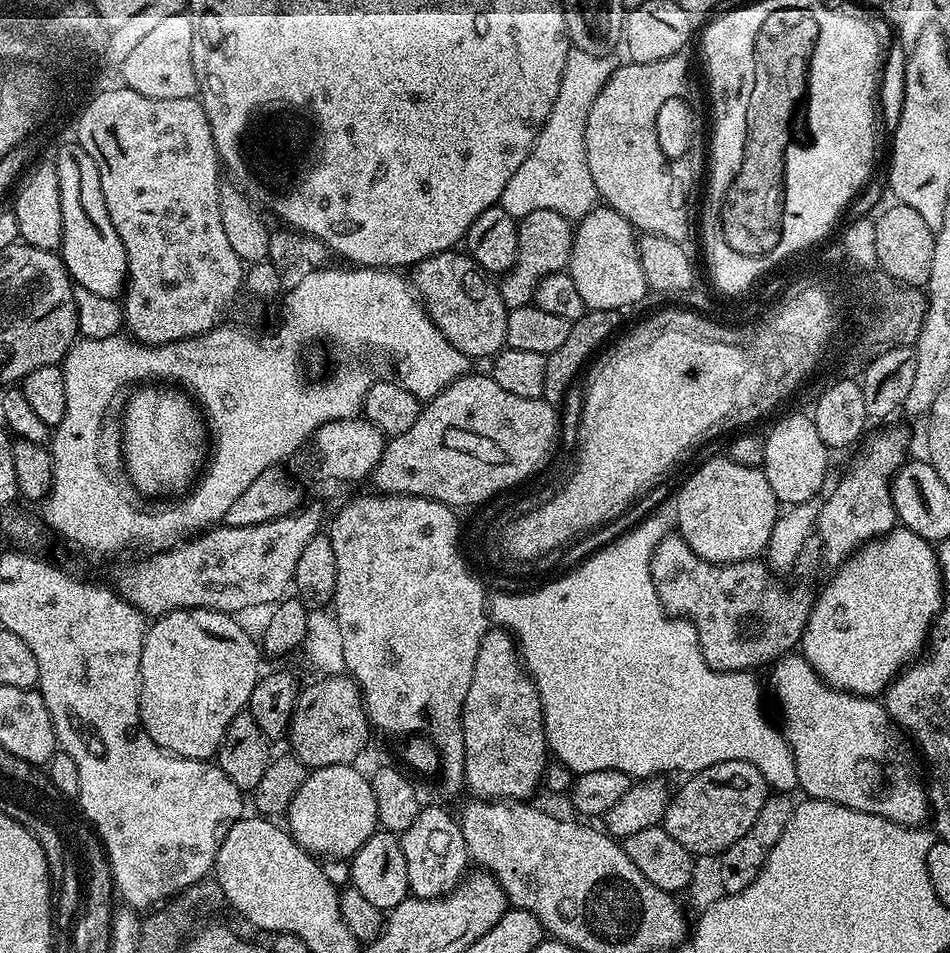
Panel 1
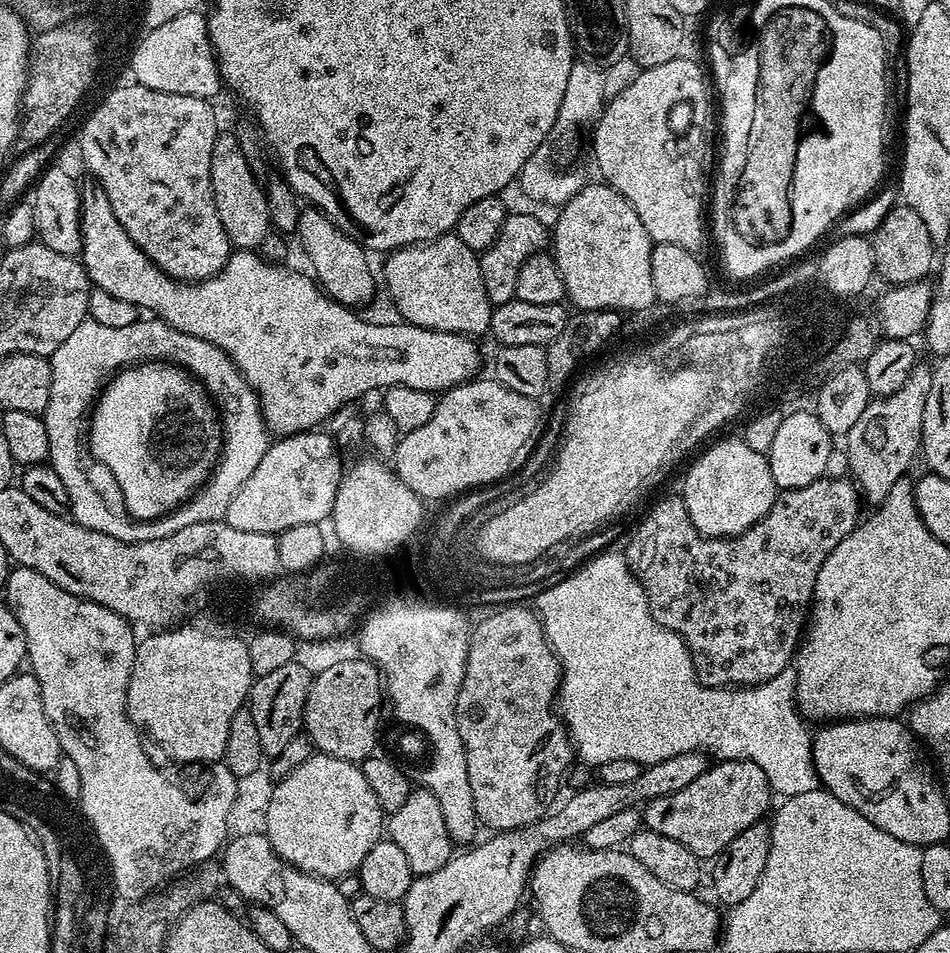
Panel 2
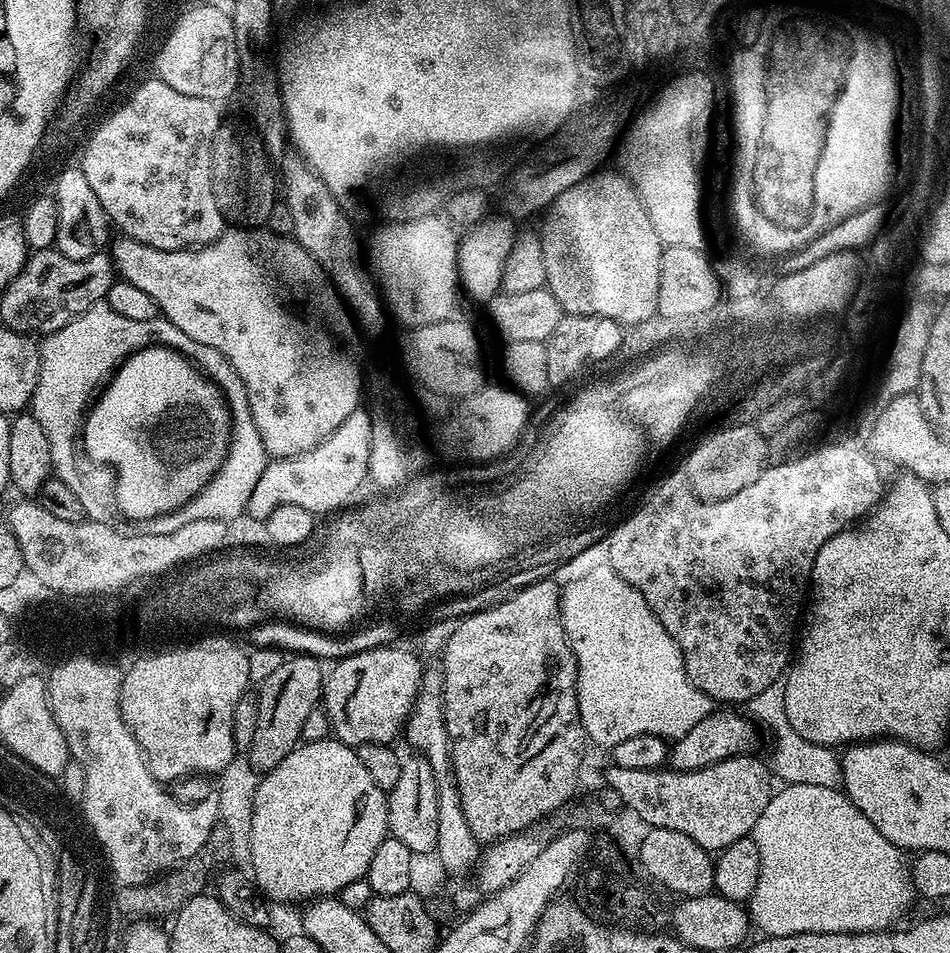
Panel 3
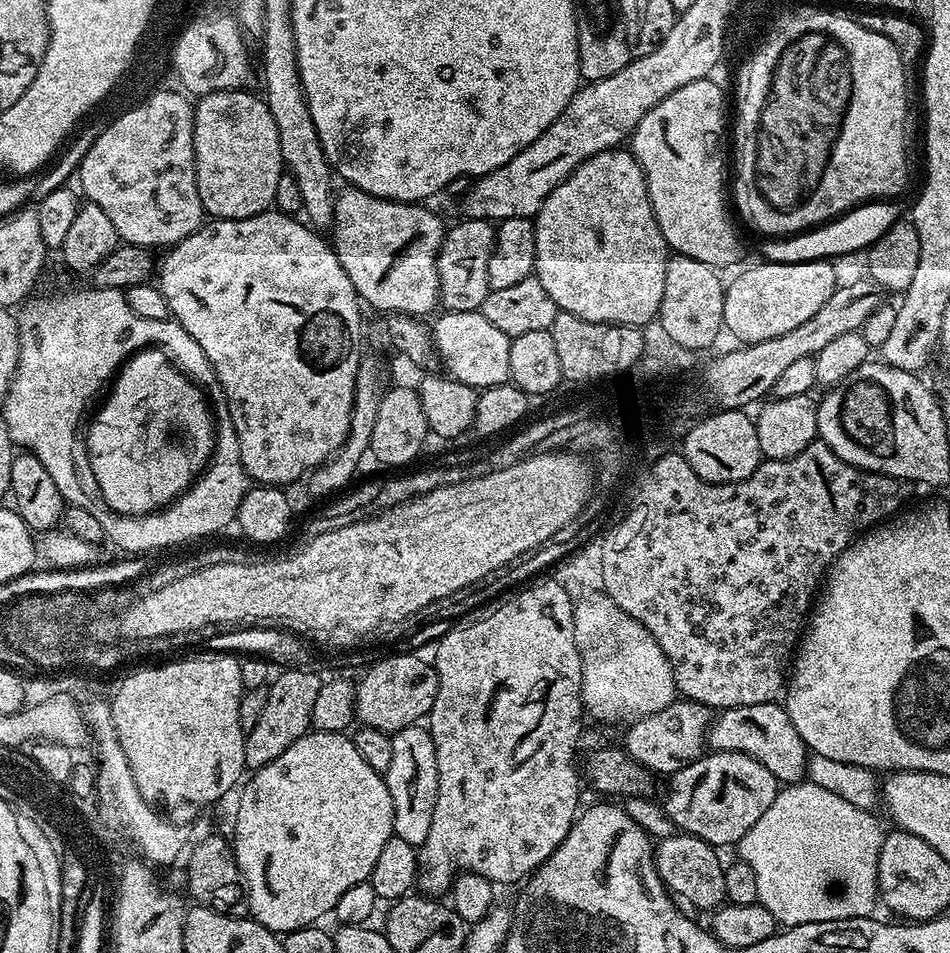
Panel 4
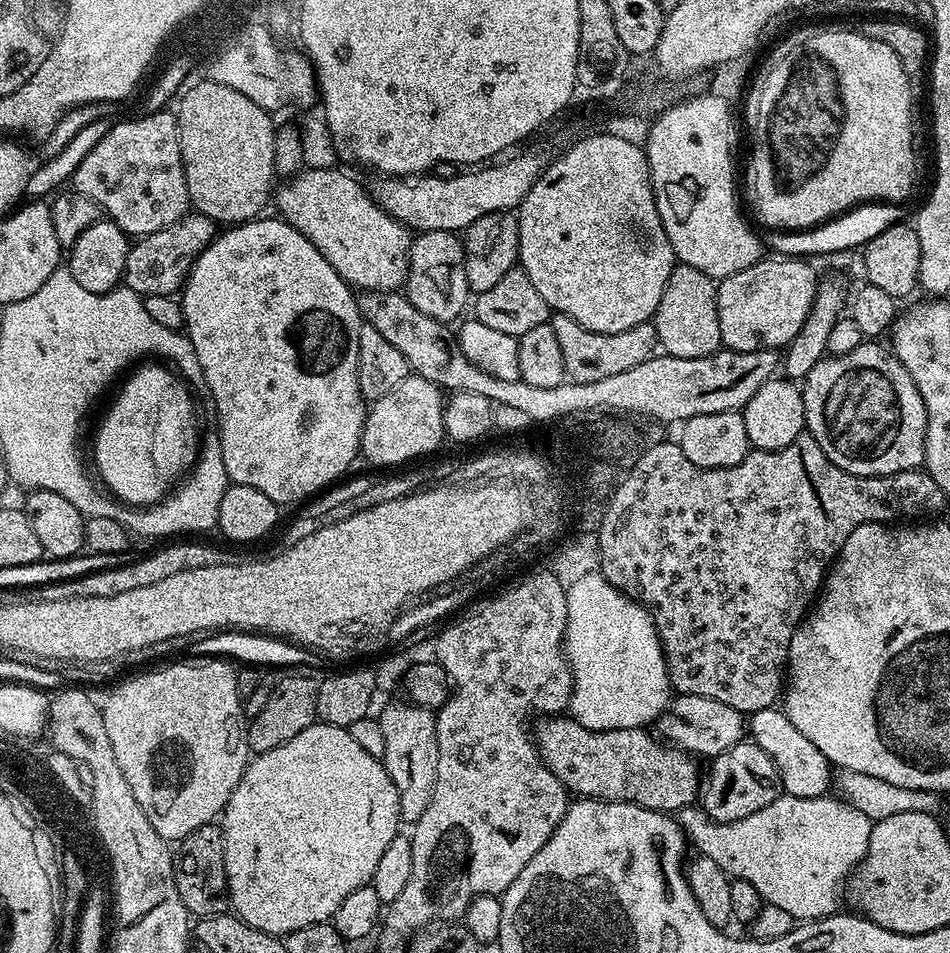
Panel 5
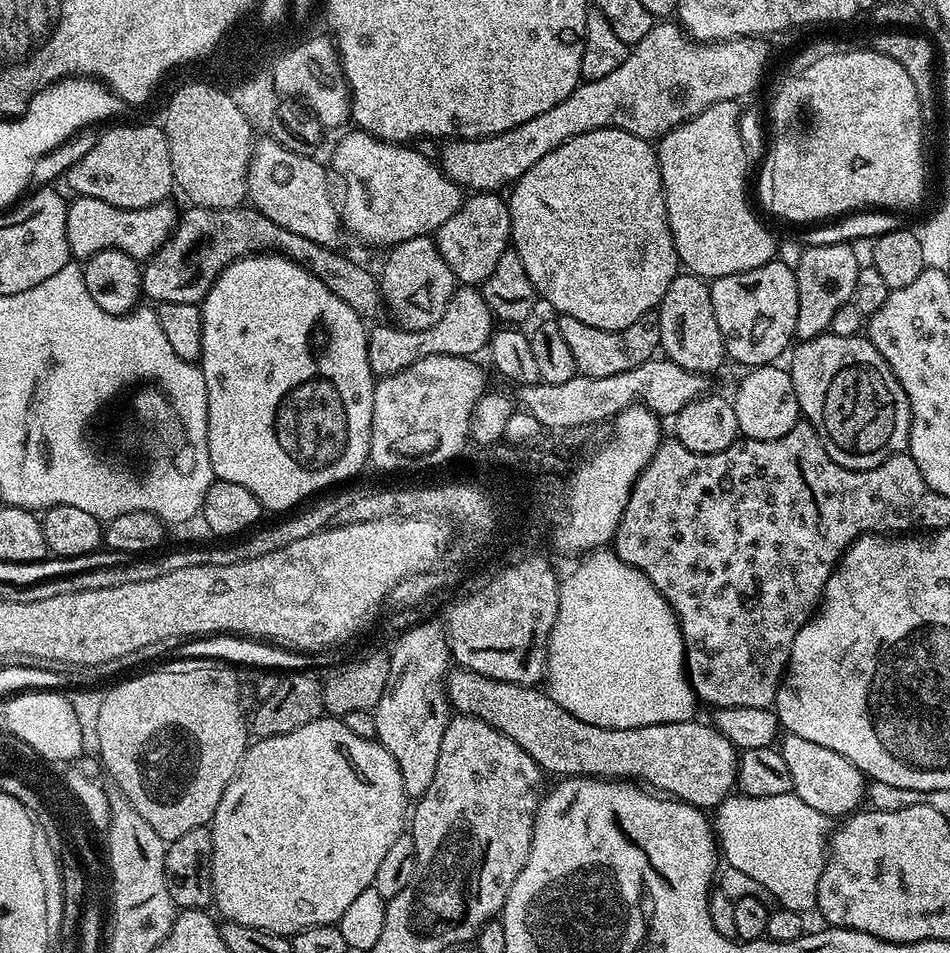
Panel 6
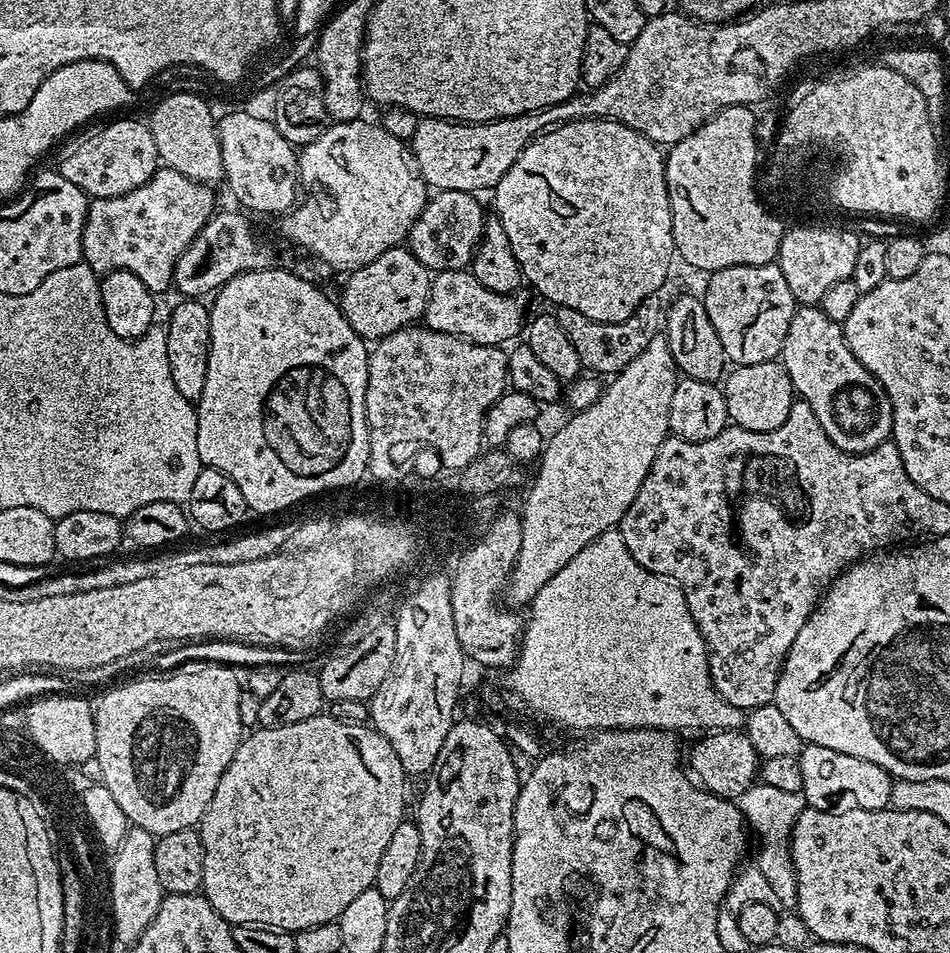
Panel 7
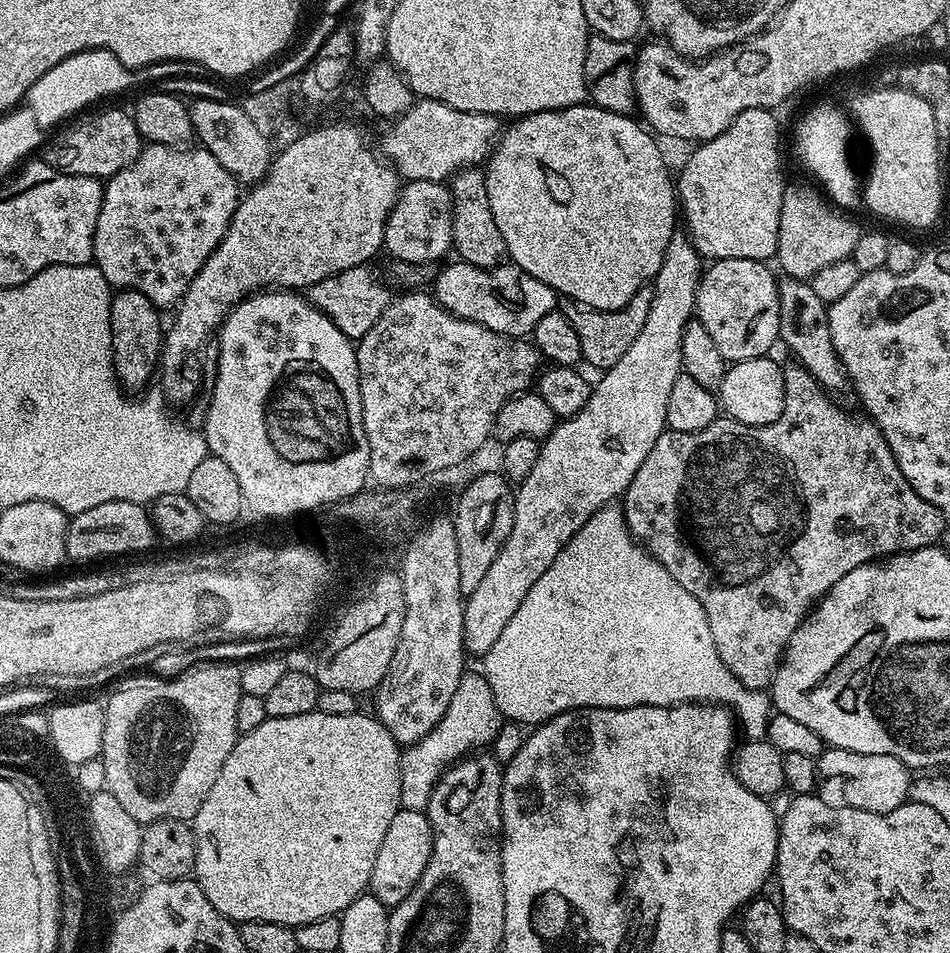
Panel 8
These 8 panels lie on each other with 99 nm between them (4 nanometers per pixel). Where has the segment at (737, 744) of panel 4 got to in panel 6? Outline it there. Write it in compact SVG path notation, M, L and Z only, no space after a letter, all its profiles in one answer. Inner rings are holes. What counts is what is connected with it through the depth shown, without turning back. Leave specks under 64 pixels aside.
M807 734L791 735L788 737L785 735L779 741L778 751L782 754L782 758L786 758L786 767L790 770L790 782L795 796L802 798L802 802L806 802L806 806L814 806L814 810L818 810L830 818L836 818L836 816L844 818L857 811L866 800L866 777L863 772L858 770L858 766L854 766L849 760L842 758L842 754L834 754L834 750L826 750L826 746L818 746L818 742L810 742Z

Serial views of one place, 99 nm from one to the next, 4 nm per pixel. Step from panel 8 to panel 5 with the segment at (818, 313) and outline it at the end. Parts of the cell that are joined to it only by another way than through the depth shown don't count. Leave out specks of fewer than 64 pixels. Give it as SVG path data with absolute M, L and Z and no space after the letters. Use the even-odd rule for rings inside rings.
M865 342L854 346L850 354L825 355L802 381L807 435L816 439L834 466L855 476L889 476L917 470L924 463L928 419L922 394L918 394L918 386L914 386L906 366L885 345L884 348L880 342Z

